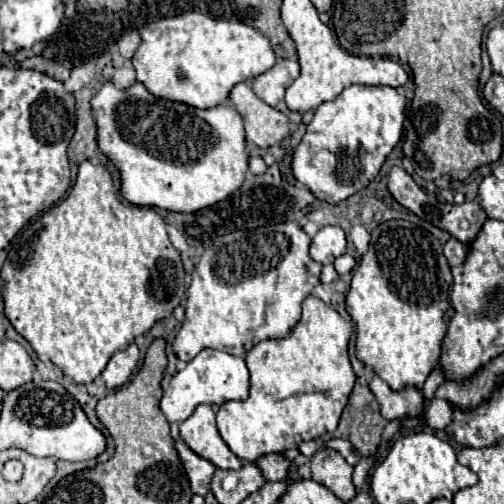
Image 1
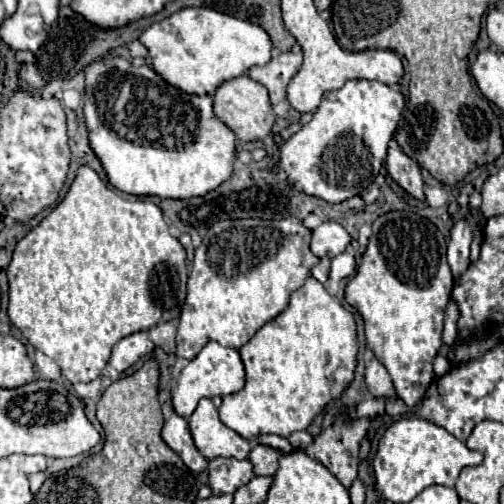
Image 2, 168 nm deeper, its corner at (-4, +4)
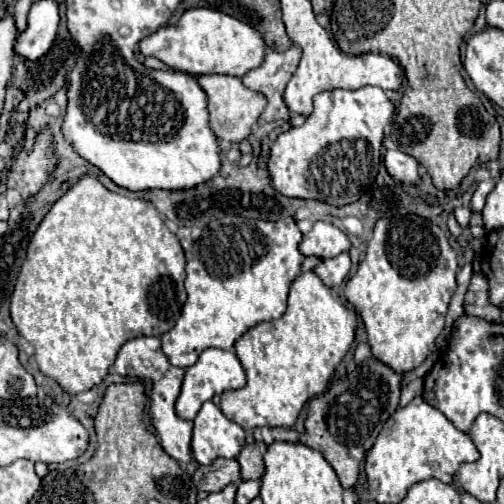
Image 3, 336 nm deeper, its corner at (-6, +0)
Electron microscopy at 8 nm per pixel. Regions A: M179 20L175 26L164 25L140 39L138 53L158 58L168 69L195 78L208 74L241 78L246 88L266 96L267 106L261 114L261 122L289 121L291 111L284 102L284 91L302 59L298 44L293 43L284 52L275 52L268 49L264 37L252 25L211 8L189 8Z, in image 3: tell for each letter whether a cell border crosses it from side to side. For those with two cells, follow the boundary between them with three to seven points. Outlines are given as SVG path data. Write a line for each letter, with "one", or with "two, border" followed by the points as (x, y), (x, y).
A: two, border (268, 49), (264, 54), (261, 64), (250, 69), (242, 78)

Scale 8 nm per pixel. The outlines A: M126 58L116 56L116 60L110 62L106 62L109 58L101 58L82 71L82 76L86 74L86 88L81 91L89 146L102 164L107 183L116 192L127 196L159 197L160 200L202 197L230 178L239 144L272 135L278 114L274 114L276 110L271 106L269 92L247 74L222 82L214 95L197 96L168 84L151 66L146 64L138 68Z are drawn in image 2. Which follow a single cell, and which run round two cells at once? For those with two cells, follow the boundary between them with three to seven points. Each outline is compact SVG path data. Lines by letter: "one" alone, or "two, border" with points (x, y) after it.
A: two, border (213, 95), (213, 113), (235, 135), (238, 144)

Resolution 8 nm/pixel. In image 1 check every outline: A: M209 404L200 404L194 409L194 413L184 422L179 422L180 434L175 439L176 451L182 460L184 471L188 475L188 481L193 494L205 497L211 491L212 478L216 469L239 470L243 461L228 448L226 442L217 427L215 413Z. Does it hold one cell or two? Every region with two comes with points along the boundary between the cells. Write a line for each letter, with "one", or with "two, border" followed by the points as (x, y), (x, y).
A: two, border (176, 437), (180, 438), (194, 452), (205, 457), (217, 468)

